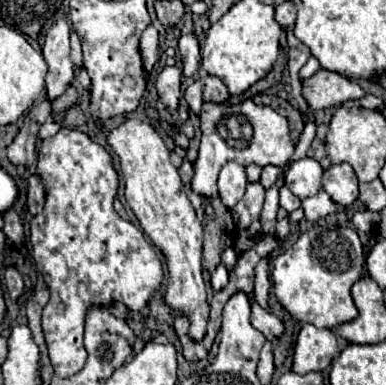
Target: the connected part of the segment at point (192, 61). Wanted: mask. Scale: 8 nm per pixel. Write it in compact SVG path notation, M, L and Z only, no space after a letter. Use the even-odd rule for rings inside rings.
M183 35L179 39L179 55L181 55L181 63L183 63L183 75L193 77L199 69L199 63L201 63L199 43L193 35Z

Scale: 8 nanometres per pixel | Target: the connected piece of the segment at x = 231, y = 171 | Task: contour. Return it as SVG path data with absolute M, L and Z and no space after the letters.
M229 161L229 163L221 169L217 185L219 185L219 197L221 197L221 201L223 201L227 207L229 207L229 205L235 207L235 203L243 197L245 187L247 187L245 167L237 165L235 161Z

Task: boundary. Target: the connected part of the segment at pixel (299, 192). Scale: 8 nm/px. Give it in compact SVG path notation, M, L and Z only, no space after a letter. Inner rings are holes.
M303 157L291 165L285 183L299 199L305 199L321 189L321 175L323 167L315 159Z

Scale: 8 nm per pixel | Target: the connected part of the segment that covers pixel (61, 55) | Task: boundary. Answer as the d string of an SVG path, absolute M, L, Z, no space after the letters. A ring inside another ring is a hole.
M65 19L51 25L45 45L43 45L43 57L49 65L47 73L47 97L49 101L55 101L59 95L67 91L67 87L73 81L73 63L69 59L69 25Z

